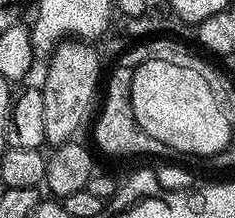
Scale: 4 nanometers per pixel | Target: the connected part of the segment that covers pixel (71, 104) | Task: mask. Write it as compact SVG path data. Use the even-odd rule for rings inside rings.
M78 39L61 41L46 62L47 74L43 77L41 88L45 103L45 135L48 146L58 147L72 140L75 132L82 127L83 120L92 116L101 77L99 81L99 57L91 48L88 42Z

